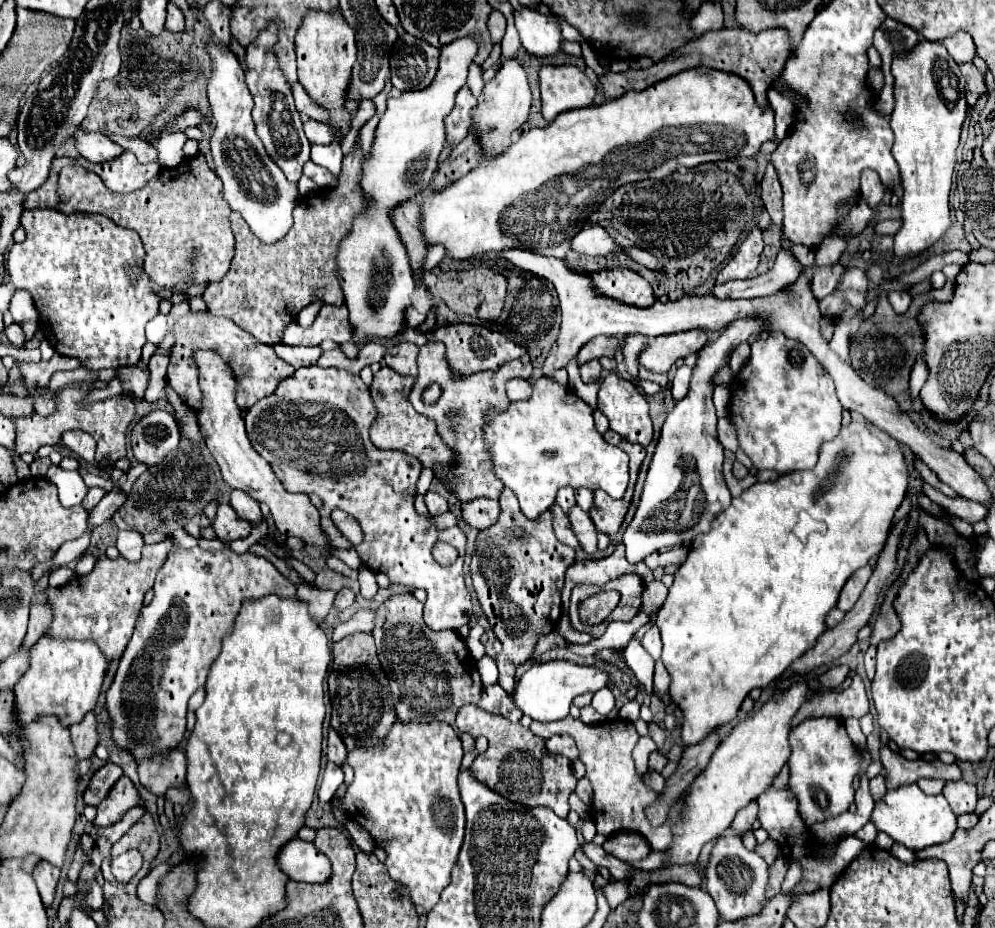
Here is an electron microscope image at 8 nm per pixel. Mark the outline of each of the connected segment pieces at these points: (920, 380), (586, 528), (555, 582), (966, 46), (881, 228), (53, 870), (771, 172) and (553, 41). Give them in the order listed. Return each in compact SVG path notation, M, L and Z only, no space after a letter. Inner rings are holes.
M917 361L910 373L910 392L913 400L918 397L920 390L925 384L927 378L928 370L924 361Z
M574 505L568 513L570 517L570 523L572 523L572 529L582 545L582 549L592 555L596 551L596 535L598 535L598 529L594 527L590 515L586 511L582 511L578 505Z
M504 489L498 501L500 501L500 507L502 507L500 519L490 529L484 529L484 531L478 533L476 551L472 555L470 569L472 569L474 591L476 591L476 597L478 597L480 605L482 605L482 611L486 613L492 631L496 633L496 637L500 639L500 643L504 647L502 653L496 655L496 663L498 663L498 671L500 671L498 685L510 693L510 691L514 691L516 667L532 657L538 639L542 635L548 635L558 625L558 621L560 621L560 615L562 615L560 591L562 591L562 585L564 585L564 573L574 563L574 549L562 545L556 539L554 529L552 529L552 511L544 511L534 521L526 519L524 513L518 507L516 495L510 489ZM514 527L522 527L526 537L512 539L510 533L512 533Z
M962 31L956 33L954 37L944 39L942 45L950 51L950 55L952 55L952 59L956 63L970 63L974 59L974 55L976 55L976 49L974 49L974 43L972 43L970 35L962 33Z
M896 219L896 221L882 221L882 223L878 223L874 227L874 231L880 233L880 235L894 235L898 229L900 229L900 219Z
M40 861L32 873L36 885L38 885L38 891L40 891L40 897L42 897L42 903L44 907L50 907L52 901L54 901L54 893L56 893L56 885L58 885L58 879L60 879L60 869L46 863L46 861Z
M768 164L763 179L761 181L761 198L768 211L771 220L782 228L782 188L777 172L772 164Z
M522 7L514 11L516 29L520 33L522 47L536 57L550 57L562 49L562 29L556 15L542 15Z

